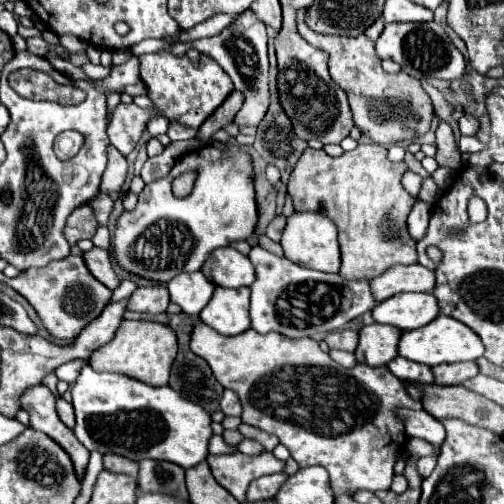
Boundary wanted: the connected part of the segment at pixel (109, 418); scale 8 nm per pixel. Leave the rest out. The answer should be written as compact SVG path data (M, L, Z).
M83 365L71 395L77 417L73 431L89 451L117 453L131 461L171 461L183 469L195 467L207 457L207 441L213 435L209 413L171 387L149 387L141 381L117 373L97 373L91 365Z

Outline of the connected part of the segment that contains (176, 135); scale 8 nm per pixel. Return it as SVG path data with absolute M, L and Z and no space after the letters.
M169 123L169 129L167 129L167 135L171 141L179 141L179 139L193 139L197 137L197 129L193 127L187 127L183 123Z

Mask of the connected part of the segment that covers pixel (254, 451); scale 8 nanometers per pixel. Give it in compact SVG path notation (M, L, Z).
M243 439L239 445L237 445L237 451L245 453L245 455L259 455L263 451L263 447L257 443L257 441L251 441L251 439Z

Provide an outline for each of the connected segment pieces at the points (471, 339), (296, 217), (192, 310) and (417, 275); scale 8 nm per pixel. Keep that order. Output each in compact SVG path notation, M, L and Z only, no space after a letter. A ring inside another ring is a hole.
M439 315L429 325L425 325L425 327L419 327L415 331L405 331L401 335L401 339L399 339L399 355L405 357L405 359L409 359L409 361L433 367L435 363L441 365L437 359L445 359L443 363L459 363L459 361L479 359L483 355L483 343L461 321L451 319L447 315Z
M293 213L287 219L287 227L281 237L281 247L285 251L285 257L293 263L299 263L309 269L325 271L325 273L337 273L341 265L341 251L339 251L339 231L337 225L321 215L321 213Z
M181 273L167 283L171 301L177 303L183 313L199 315L201 309L209 303L215 285L203 273Z
M393 265L371 281L371 291L377 303L403 291L431 291L435 273L423 265Z

